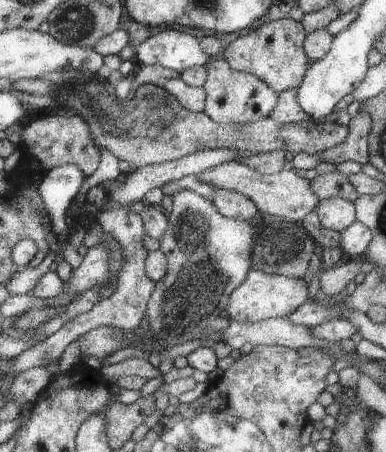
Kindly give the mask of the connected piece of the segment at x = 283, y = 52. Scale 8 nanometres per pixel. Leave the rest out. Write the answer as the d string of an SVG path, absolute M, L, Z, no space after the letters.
M291 17L281 18L263 24L261 28L239 34L228 44L221 56L228 62L232 69L239 72L248 72L266 82L275 92L295 90L304 82L308 72L309 56L304 48L304 40L307 38L304 25Z

